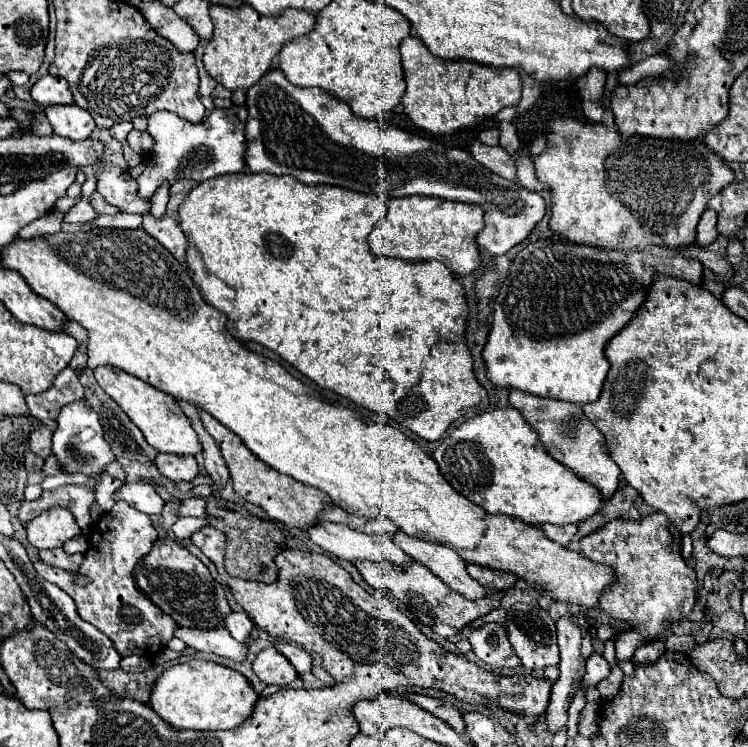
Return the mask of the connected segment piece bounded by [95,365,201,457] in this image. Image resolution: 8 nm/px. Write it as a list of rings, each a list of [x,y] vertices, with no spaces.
[[[97,367],[95,379],[101,385],[101,389],[119,403],[119,407],[127,413],[127,417],[141,429],[147,443],[157,449],[159,453],[173,453],[173,455],[197,455],[201,453],[201,443],[197,439],[197,433],[193,431],[189,419],[183,415],[175,399],[171,395],[163,395],[161,391],[155,391],[155,387],[147,387],[141,379],[135,379],[133,375],[127,375],[125,371],[119,371],[117,367]]]

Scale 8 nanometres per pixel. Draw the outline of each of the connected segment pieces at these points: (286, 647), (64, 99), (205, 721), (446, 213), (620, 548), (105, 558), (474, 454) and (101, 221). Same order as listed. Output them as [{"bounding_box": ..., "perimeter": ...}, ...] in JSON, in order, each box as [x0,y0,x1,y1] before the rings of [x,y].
[{"bounding_box":[275,643,313,675],"perimeter":[[[275,643],[275,647],[277,647],[277,651],[281,651],[291,661],[291,665],[295,667],[295,671],[299,675],[311,673],[311,667],[313,665],[311,665],[311,655],[307,651],[299,649],[295,645],[289,645],[289,643]]]},{"bounding_box":[31,75,73,105],"perimeter":[[[45,75],[31,87],[31,99],[41,105],[73,105],[73,93],[69,83],[61,77]]]},{"bounding_box":[149,661,259,731],"perimeter":[[[187,661],[165,669],[157,677],[149,705],[173,729],[227,731],[241,725],[253,713],[257,699],[259,695],[241,673],[213,661]]]},{"bounding_box":[369,195,483,277],"perimeter":[[[409,195],[409,197],[397,197],[389,201],[387,217],[381,219],[375,229],[369,235],[369,245],[375,255],[381,257],[397,257],[403,261],[441,261],[445,263],[455,275],[463,277],[479,269],[479,247],[475,245],[475,235],[483,229],[483,211],[477,205],[469,203],[455,203],[455,201],[443,201],[435,197],[421,197],[421,195]]]},{"bounding_box":[581,513,699,701],"perimeter":[[[651,513],[651,515],[641,517],[641,519],[613,519],[605,527],[601,527],[599,531],[581,539],[581,553],[585,557],[589,557],[591,561],[595,561],[595,563],[609,565],[615,571],[617,581],[615,581],[615,585],[611,585],[603,593],[601,609],[613,621],[627,625],[627,631],[623,631],[615,639],[615,659],[617,659],[617,663],[611,667],[611,675],[597,685],[597,689],[601,693],[601,699],[609,701],[619,693],[619,687],[621,687],[621,681],[623,681],[623,671],[621,671],[619,663],[621,661],[631,661],[637,647],[641,647],[645,643],[651,643],[655,639],[661,639],[661,635],[671,625],[687,619],[689,613],[693,613],[693,609],[697,607],[697,601],[699,601],[697,577],[695,577],[695,569],[691,569],[685,563],[683,555],[681,555],[681,533],[671,525],[669,517],[663,515],[663,513]]]},{"bounding_box":[35,501,177,657],"perimeter":[[[117,501],[109,513],[99,517],[91,525],[89,549],[81,563],[81,575],[89,579],[87,587],[69,587],[69,575],[61,569],[49,567],[41,561],[35,563],[35,571],[61,587],[77,605],[77,613],[83,621],[95,625],[105,633],[121,657],[127,655],[153,655],[159,647],[167,647],[177,625],[159,607],[155,607],[137,587],[133,579],[133,569],[153,547],[159,535],[149,519],[149,515],[135,511],[131,505]]]},{"bounding_box":[433,407,603,527],"perimeter":[[[513,407],[481,413],[465,421],[433,451],[441,475],[455,491],[487,513],[517,517],[531,527],[545,523],[567,525],[595,515],[603,505],[599,491],[551,459],[535,431],[523,421],[523,415]]]},{"bounding_box":[95,213,141,229],"perimeter":[[[119,213],[119,215],[101,215],[95,225],[99,227],[117,227],[117,229],[137,229],[141,227],[141,215],[127,215],[127,213]]]}]

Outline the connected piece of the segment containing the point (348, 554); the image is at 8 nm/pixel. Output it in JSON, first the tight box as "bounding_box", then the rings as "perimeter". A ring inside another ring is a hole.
{"bounding_box":[307,523,413,567],"perimeter":[[[323,523],[323,525],[315,525],[315,527],[309,527],[307,531],[307,537],[317,543],[319,547],[323,547],[327,553],[339,557],[339,559],[345,559],[349,563],[355,563],[355,561],[389,561],[397,567],[409,567],[409,563],[413,563],[413,559],[403,553],[389,535],[385,533],[379,533],[379,535],[367,535],[367,533],[359,533],[359,531],[353,531],[349,529],[347,525],[343,523]]]}

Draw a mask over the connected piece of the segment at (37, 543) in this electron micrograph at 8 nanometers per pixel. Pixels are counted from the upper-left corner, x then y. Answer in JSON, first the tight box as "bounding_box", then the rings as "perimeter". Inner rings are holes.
{"bounding_box":[27,507,81,551],"perimeter":[[[51,507],[27,523],[27,539],[39,551],[63,547],[63,543],[73,539],[77,533],[81,533],[79,525],[71,511],[63,507]]]}

